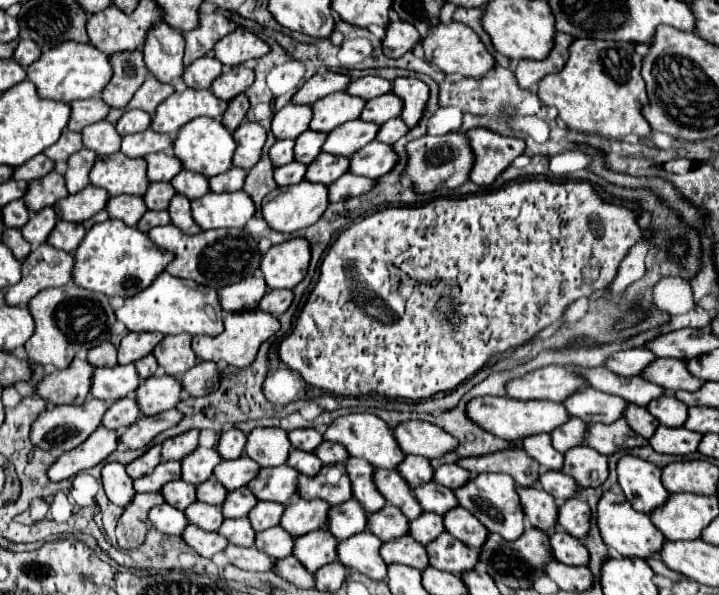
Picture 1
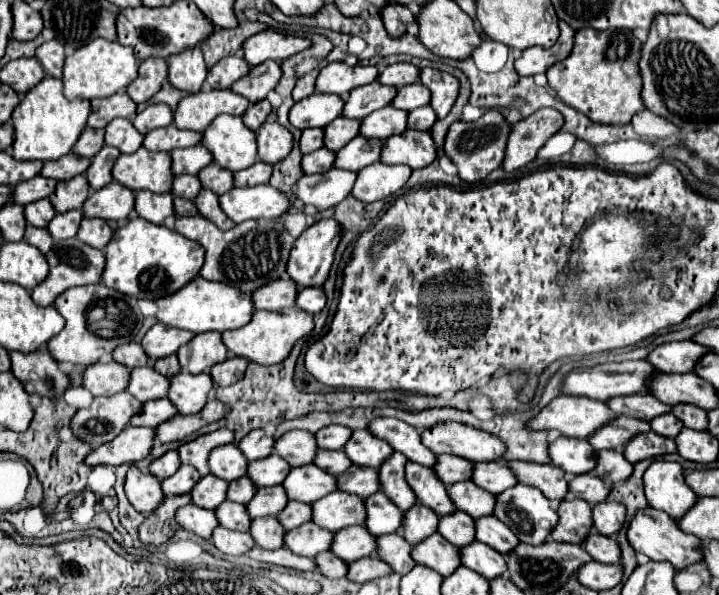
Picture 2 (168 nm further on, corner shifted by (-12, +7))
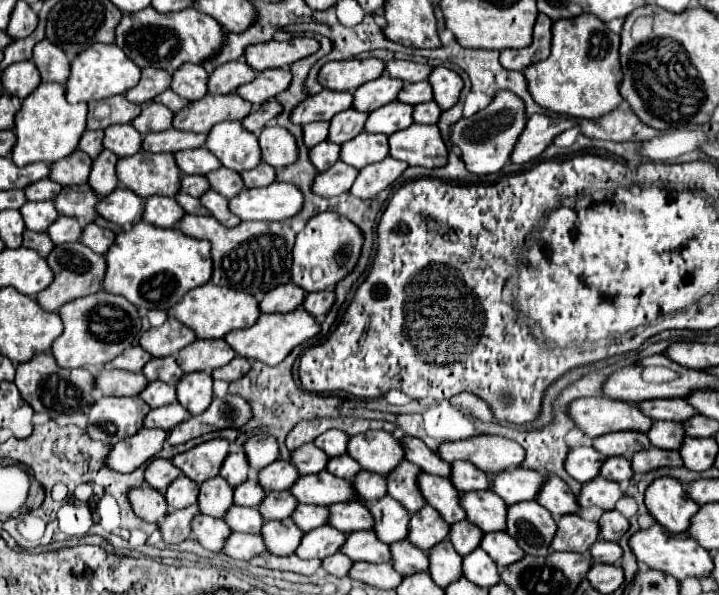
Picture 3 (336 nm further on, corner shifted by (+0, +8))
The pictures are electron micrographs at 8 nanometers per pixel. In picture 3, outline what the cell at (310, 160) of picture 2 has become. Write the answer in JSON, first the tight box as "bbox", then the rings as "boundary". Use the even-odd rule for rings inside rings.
{"bbox":[308,140,340,172],"boundary":[[[324,140],[324,142],[320,142],[318,146],[310,148],[308,158],[310,158],[312,166],[316,168],[316,172],[322,172],[322,170],[326,170],[328,166],[332,166],[332,164],[340,158],[338,154],[340,154],[340,146]]]}

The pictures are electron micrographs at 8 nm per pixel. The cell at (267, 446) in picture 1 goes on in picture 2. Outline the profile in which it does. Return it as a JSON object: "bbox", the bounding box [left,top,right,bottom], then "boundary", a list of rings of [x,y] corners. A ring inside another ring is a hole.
{"bbox":[274,431,316,467],"boundary":[[[290,431],[276,441],[274,451],[292,467],[312,465],[316,459],[316,437],[308,431]]]}

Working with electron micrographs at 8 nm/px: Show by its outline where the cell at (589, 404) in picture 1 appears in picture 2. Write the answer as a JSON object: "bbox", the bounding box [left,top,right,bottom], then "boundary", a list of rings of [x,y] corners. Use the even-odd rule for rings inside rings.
{"bbox":[606,395,672,421],"boundary":[[[628,395],[628,397],[614,397],[606,401],[608,407],[618,415],[628,415],[642,421],[652,421],[658,415],[672,413],[672,407],[658,401],[654,395]]]}

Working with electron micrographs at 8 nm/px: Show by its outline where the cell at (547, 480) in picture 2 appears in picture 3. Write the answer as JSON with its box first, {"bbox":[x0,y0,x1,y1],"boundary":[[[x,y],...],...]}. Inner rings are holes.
{"bbox":[536,472,578,518],"boundary":[[[550,472],[544,474],[544,482],[536,494],[536,502],[546,510],[550,510],[556,518],[560,518],[560,514],[578,512],[576,494],[566,486],[564,480],[560,480],[556,474]]]}

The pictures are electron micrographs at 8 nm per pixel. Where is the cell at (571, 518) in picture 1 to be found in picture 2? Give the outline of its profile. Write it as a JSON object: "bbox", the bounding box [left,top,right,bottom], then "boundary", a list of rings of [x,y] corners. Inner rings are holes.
{"bbox":[594,501,626,535],"boundary":[[[604,501],[594,507],[594,529],[600,531],[602,535],[616,535],[626,521],[626,505],[616,503],[616,501]]]}

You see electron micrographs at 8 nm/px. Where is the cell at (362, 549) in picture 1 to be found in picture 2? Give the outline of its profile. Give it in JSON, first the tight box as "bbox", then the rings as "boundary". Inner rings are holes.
{"bbox":[378,533,416,575],"boundary":[[[398,533],[394,535],[380,535],[378,539],[378,555],[382,561],[390,563],[394,573],[398,575],[406,575],[408,571],[412,571],[412,567],[416,565],[416,561],[412,559],[412,545]]]}

